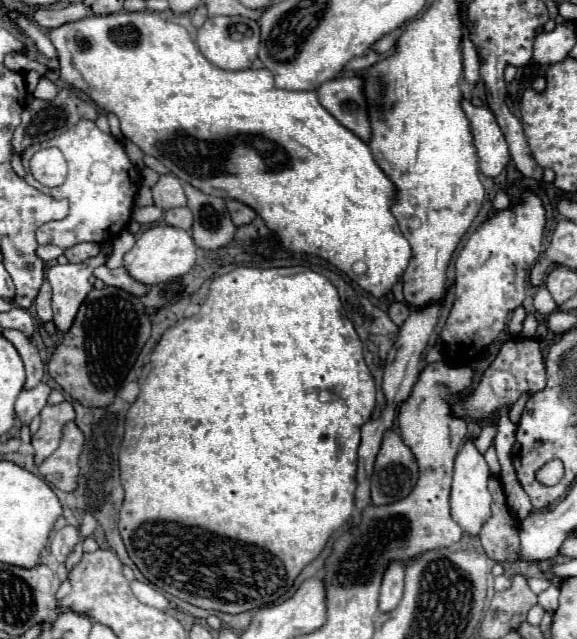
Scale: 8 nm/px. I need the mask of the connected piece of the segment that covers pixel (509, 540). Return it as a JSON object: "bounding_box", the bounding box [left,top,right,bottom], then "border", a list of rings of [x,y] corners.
{"bounding_box":[480,476,518,562],"border":[[[496,476],[490,478],[488,490],[492,494],[492,516],[482,526],[480,540],[486,550],[486,554],[496,562],[512,562],[516,560],[514,554],[506,552],[508,544],[518,546],[518,520],[510,512],[506,504],[506,496],[502,490],[502,484]]]}

